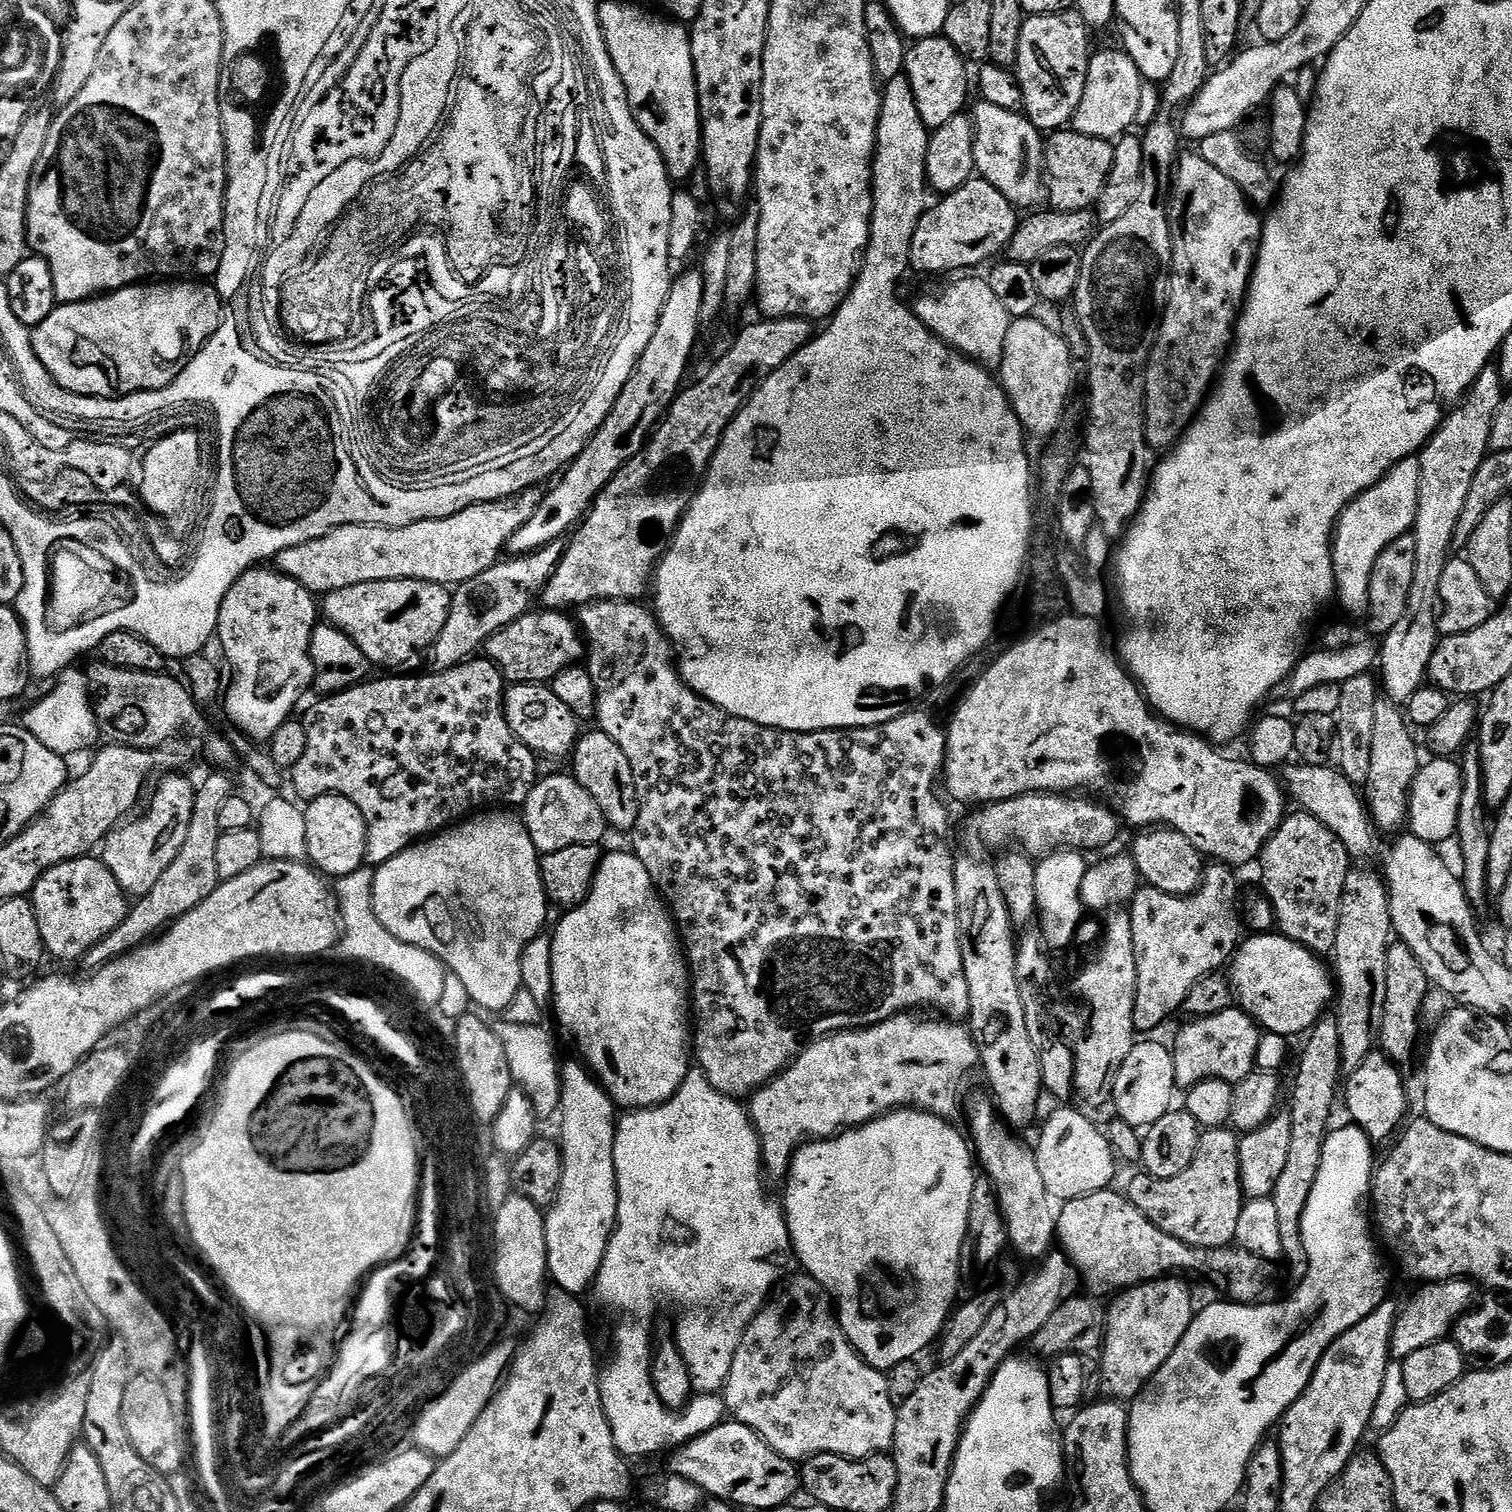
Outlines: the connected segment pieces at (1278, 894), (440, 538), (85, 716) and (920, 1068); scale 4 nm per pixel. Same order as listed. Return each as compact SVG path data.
M1297 811L1297 816L1285 815L1278 830L1265 842L1258 865L1264 879L1263 895L1272 904L1275 927L1279 935L1290 938L1324 958L1335 953L1338 938L1340 907L1350 857L1346 846L1318 818Z
M524 486L501 500L475 501L466 510L458 510L458 514L446 518L412 520L397 528L381 524L338 526L322 534L322 538L282 550L275 556L274 564L280 573L313 594L383 580L421 580L455 586L478 578L482 570L490 570L490 566L497 564L510 538L534 518L534 510L538 510L543 500L541 489Z
M64 676L22 719L27 728L46 750L54 750L60 756L71 758L75 752L88 748L98 737L96 715L92 710L90 689L83 679L75 680L72 676Z
M920 1014L892 1016L886 1022L869 1028L834 1032L811 1041L783 1072L752 1093L752 1105L749 1103L746 1111L760 1136L760 1156L764 1159L764 1170L769 1181L783 1181L787 1177L794 1154L801 1144L826 1140L847 1129L869 1124L885 1112L914 1108L949 1122L955 1121L959 1112L961 1115L966 1104L964 1083L972 1071L981 1067L975 1040L963 1023L947 1018L923 1020L916 1015Z

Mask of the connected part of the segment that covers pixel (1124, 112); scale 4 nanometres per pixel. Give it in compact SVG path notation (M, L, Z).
M1108 48L1105 52L1091 53L1086 74L1086 90L1082 90L1082 102L1078 102L1078 110L1072 115L1071 127L1078 134L1086 134L1090 138L1102 138L1115 141L1133 127L1138 118L1138 102L1142 102L1142 90L1145 79L1138 66L1127 52Z

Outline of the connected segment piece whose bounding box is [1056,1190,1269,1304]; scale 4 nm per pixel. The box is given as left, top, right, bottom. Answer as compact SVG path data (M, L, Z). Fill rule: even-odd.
M1105 1190L1102 1192L1095 1192L1094 1194L1086 1194L1082 1198L1074 1198L1073 1200L1067 1201L1059 1209L1058 1219L1056 1221L1056 1235L1058 1237L1058 1244L1065 1248L1063 1251L1065 1253L1073 1252L1076 1257L1074 1257L1075 1263L1078 1265L1078 1276L1082 1281L1082 1284L1085 1284L1087 1291L1092 1294L1100 1294L1096 1292L1112 1292L1111 1294L1119 1294L1129 1288L1136 1288L1140 1284L1145 1284L1151 1280L1158 1280L1161 1278L1171 1277L1173 1274L1184 1274L1180 1272L1201 1272L1204 1276L1216 1275L1217 1280L1216 1284L1225 1292L1227 1299L1229 1301L1235 1302L1237 1304L1250 1304L1253 1303L1257 1298L1263 1297L1260 1296L1264 1292L1264 1287L1268 1284L1268 1268L1269 1265L1262 1258L1258 1258L1254 1254L1247 1252L1245 1248L1239 1246L1229 1246L1226 1248L1195 1248L1190 1246L1186 1242L1178 1242L1178 1238L1174 1238L1170 1234L1166 1234L1162 1230L1158 1230L1158 1226L1154 1226L1154 1222L1150 1222L1150 1218L1146 1218L1146 1214L1142 1214L1142 1210L1138 1210L1138 1206L1134 1206L1128 1201L1127 1195L1121 1194L1120 1196L1113 1190Z

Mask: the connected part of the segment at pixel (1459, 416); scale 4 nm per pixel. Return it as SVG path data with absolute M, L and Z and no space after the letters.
M1489 366L1478 374L1472 388L1463 400L1445 415L1440 428L1428 440L1425 448L1420 449L1420 485L1418 486L1418 514L1416 524L1412 527L1414 538L1414 586L1410 586L1410 598L1406 602L1406 612L1390 630L1382 637L1378 648L1378 676L1382 681L1382 692L1394 703L1407 705L1410 698L1422 687L1425 687L1430 658L1438 643L1438 597L1436 591L1442 580L1442 570L1446 570L1448 561L1453 555L1452 548L1456 544L1456 527L1462 518L1462 509L1466 507L1466 497L1470 495L1470 485L1474 483L1474 474L1478 474L1478 466L1490 454L1490 430L1494 426L1494 414L1498 414L1498 406L1504 400L1506 386L1500 380L1499 371Z

